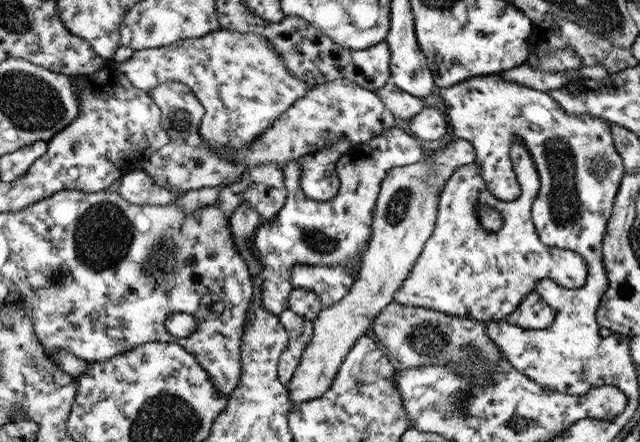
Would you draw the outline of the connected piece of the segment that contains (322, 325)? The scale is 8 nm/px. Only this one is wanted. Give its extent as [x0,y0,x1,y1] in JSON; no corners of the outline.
[287,138,476,408]

